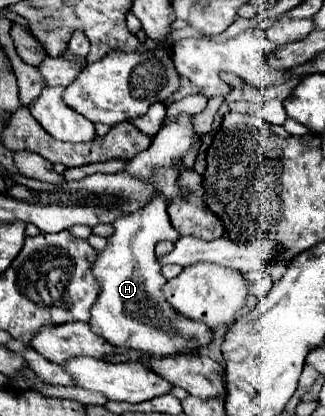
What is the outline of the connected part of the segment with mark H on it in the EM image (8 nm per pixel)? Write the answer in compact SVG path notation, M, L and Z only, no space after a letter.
M156 196L146 208L118 218L112 226L114 234L108 238L108 248L98 254L92 266L92 272L102 286L88 322L92 332L102 336L112 346L140 350L154 358L178 356L184 352L194 354L198 348L210 346L214 330L206 328L206 324L198 324L196 320L186 320L186 316L178 316L178 312L174 312L162 296L166 280L160 274L154 246L160 240L178 240L178 232L168 220L166 200Z

